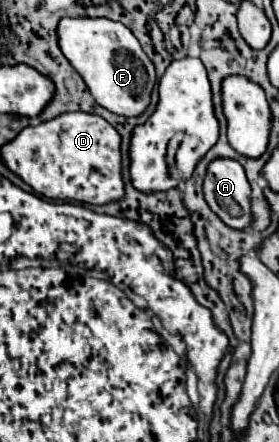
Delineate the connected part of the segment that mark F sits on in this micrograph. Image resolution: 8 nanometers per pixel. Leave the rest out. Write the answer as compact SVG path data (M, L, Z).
M63 17L57 25L57 41L67 61L83 77L97 105L125 117L137 117L145 111L145 107L151 101L151 91L155 85L155 69L149 57L143 53L135 35L123 23L111 21L107 17Z

